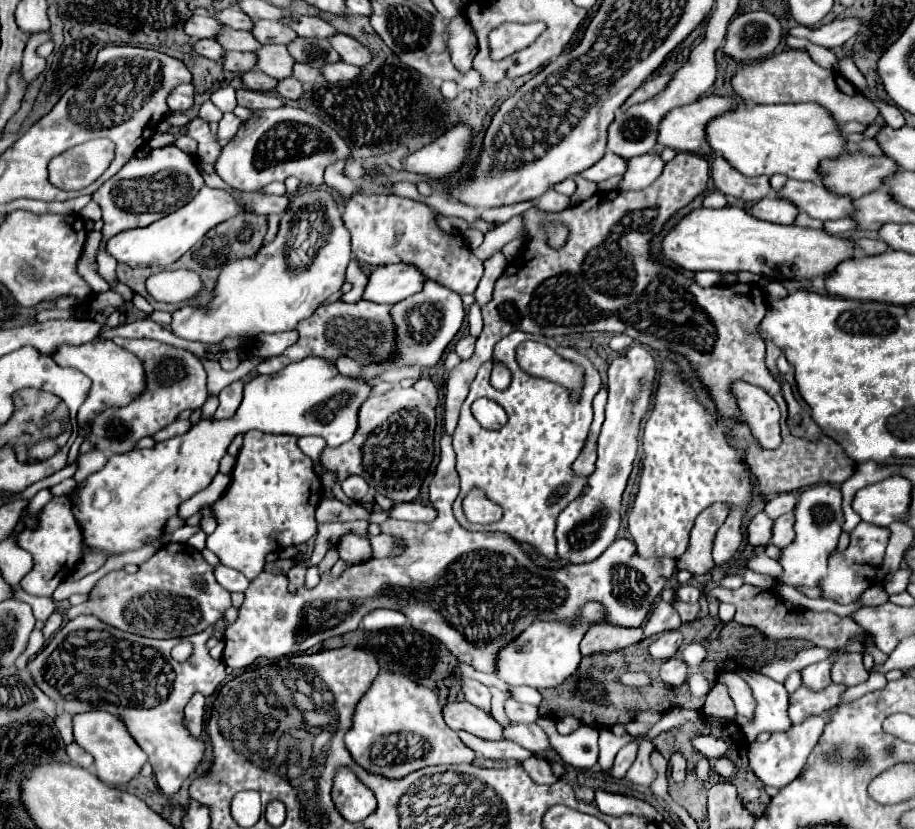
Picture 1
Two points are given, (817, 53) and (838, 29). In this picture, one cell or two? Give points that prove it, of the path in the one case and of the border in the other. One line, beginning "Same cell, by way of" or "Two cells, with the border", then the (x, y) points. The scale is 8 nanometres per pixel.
Two cells, with the border (788, 34), (794, 35), (794, 37), (797, 38), (810, 40), (813, 44), (816, 44), (817, 46), (823, 46), (823, 48), (837, 50)

